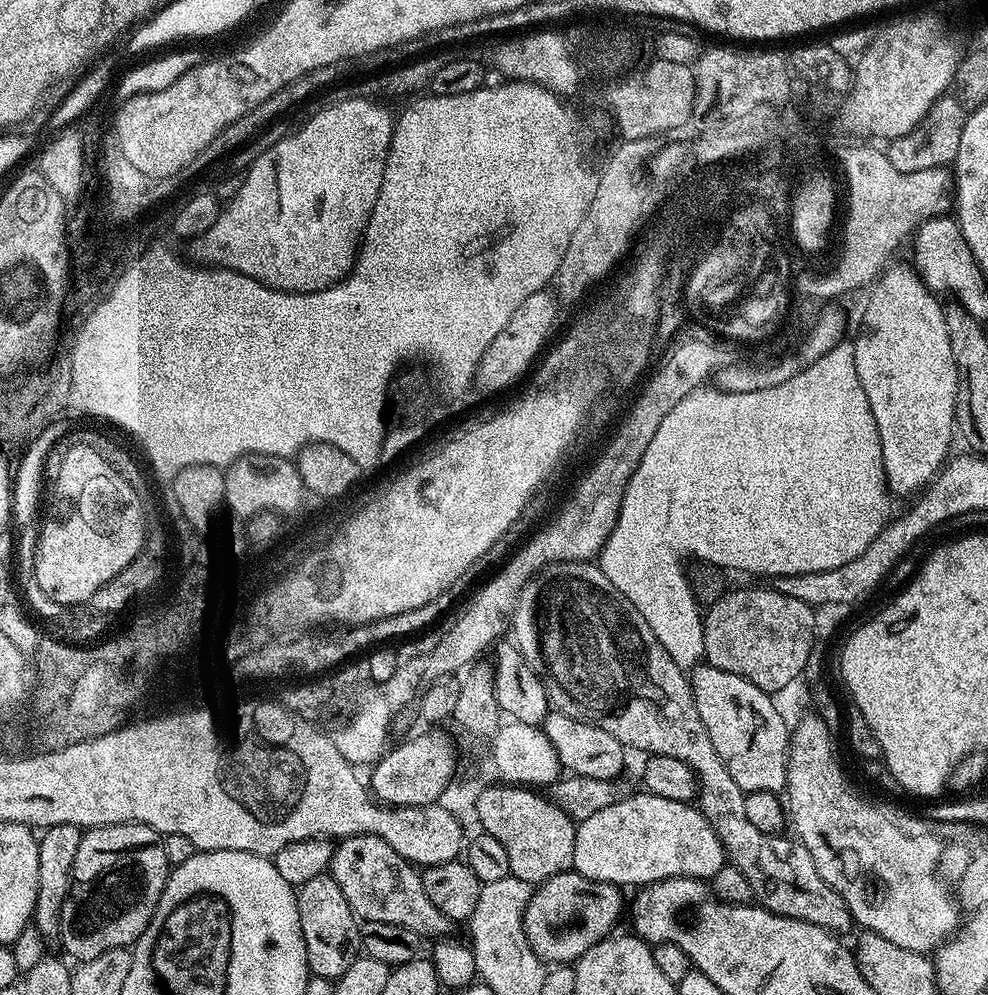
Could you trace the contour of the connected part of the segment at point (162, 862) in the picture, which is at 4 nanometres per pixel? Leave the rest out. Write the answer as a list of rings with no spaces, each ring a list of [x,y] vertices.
[[[107,824],[104,828],[87,829],[87,831],[81,835],[78,854],[74,854],[72,885],[68,891],[66,902],[60,911],[60,934],[58,940],[59,943],[64,943],[64,948],[73,956],[73,961],[79,962],[82,960],[89,960],[90,958],[98,958],[98,954],[106,954],[106,950],[128,948],[135,944],[137,938],[139,938],[139,936],[146,930],[146,926],[150,922],[150,918],[158,906],[158,898],[166,886],[169,871],[170,865],[166,858],[166,850],[162,843],[161,833],[156,832],[150,826],[146,826],[145,824]]]

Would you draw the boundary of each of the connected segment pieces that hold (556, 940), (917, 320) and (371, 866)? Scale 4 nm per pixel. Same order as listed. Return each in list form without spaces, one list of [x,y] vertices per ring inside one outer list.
[[[575,870],[544,881],[533,891],[524,911],[526,938],[534,954],[552,966],[571,965],[590,946],[607,940],[615,929],[612,927],[620,920],[620,911],[626,908],[626,896],[624,900],[620,892],[623,891],[615,884],[591,880]]]
[[[889,267],[871,285],[872,297],[864,308],[864,329],[854,336],[854,366],[878,426],[882,466],[889,493],[915,497],[931,484],[949,459],[948,447],[952,444],[952,436],[954,440],[956,422],[958,370],[954,366],[954,353],[950,351],[950,338],[946,334],[944,308],[921,282],[915,267],[907,267]]]
[[[346,836],[343,837],[333,847],[332,850],[332,863],[330,865],[330,874],[334,878],[334,882],[338,882],[338,887],[342,889],[342,894],[346,894],[346,902],[350,902],[350,910],[354,910],[357,921],[360,922],[390,922],[394,926],[406,926],[406,930],[414,930],[414,934],[418,934],[422,938],[448,938],[453,935],[452,928],[454,922],[450,918],[446,918],[446,914],[442,914],[442,910],[438,910],[438,906],[434,906],[434,902],[430,902],[429,896],[426,894],[426,886],[422,886],[422,875],[413,865],[408,861],[403,860],[399,854],[394,850],[394,846],[390,846],[382,838],[377,836]]]

